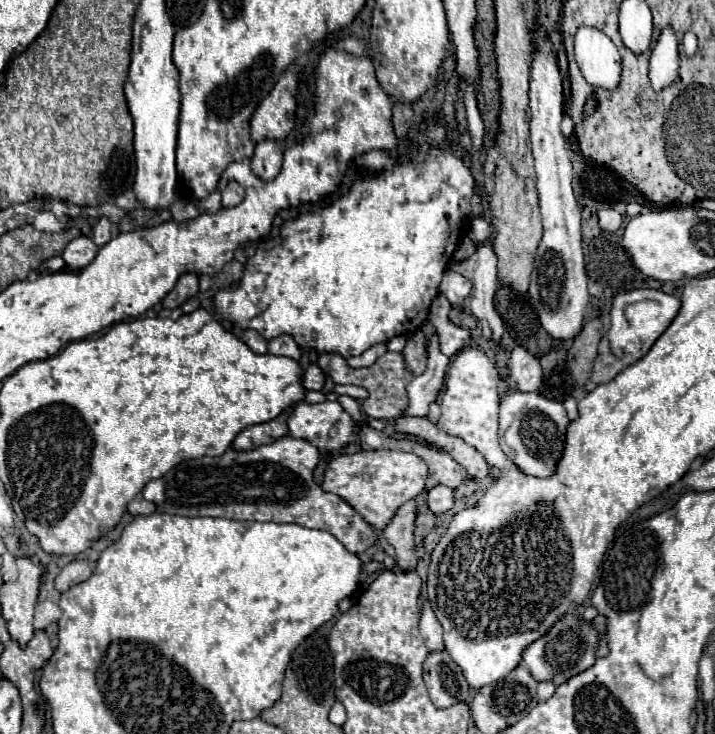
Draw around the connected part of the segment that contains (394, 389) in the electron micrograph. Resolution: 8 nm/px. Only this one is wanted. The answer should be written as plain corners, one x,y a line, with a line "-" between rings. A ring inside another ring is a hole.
385,352
381,358
375,360
373,366
359,368
359,370
349,368
345,358
341,358
339,354
321,354
319,356
319,366
321,366
321,370
325,370
333,378
335,384
355,384
355,386
363,386
369,392
369,398
361,402
361,408
367,416
379,418
379,420
393,420
399,414
403,414
403,410
407,406
405,386
413,378
413,374
405,370
405,362
403,362
401,354

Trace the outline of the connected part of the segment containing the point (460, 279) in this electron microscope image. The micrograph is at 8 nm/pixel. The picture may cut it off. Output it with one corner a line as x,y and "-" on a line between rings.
447,270
443,274
443,280
441,280
441,286
439,286
441,294
451,302
451,306
459,312
463,312
463,302
467,302
469,294
471,294
471,284
465,276
461,276
459,272
453,272
453,270

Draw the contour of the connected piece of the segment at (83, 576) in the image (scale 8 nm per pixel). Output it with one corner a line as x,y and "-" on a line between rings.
73,560
71,564
67,564
59,576
55,578
55,588
57,592
67,592
67,588
81,584
83,580
87,580
91,576
91,566
87,560

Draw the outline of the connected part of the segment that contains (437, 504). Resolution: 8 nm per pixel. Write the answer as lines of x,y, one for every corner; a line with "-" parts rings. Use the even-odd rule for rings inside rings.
435,486
433,490
429,490
425,494
425,502
429,504
429,508
435,512
435,514
443,514
447,510
453,508
455,504
455,494
451,488
447,486

